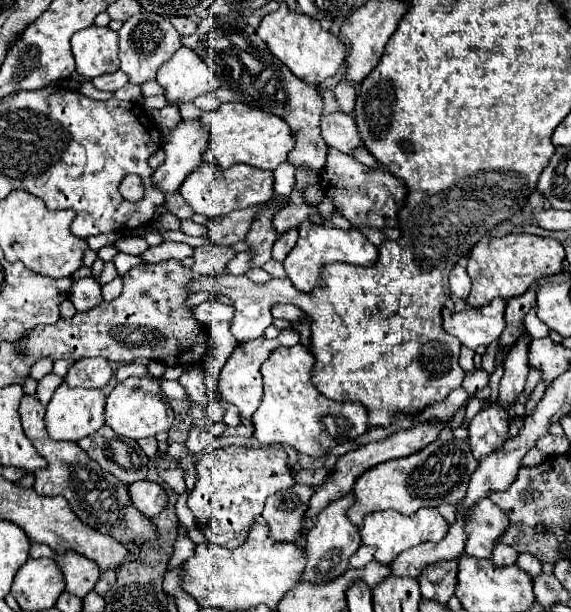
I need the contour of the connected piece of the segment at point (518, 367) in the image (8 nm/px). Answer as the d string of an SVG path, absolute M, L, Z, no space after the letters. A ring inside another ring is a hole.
M529 335L521 337L505 357L505 375L501 377L499 383L499 397L497 403L505 409L509 409L517 397L525 389L525 379L527 379L527 345L529 345Z

